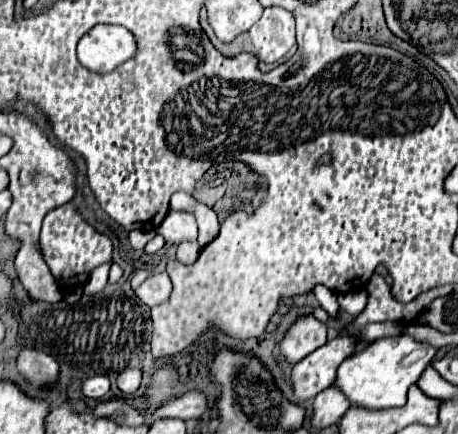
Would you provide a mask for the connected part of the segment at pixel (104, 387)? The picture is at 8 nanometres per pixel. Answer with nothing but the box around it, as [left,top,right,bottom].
[81,376,109,400]

